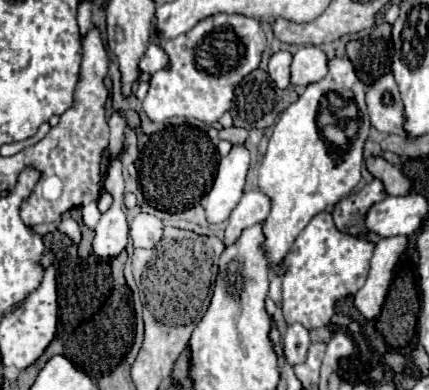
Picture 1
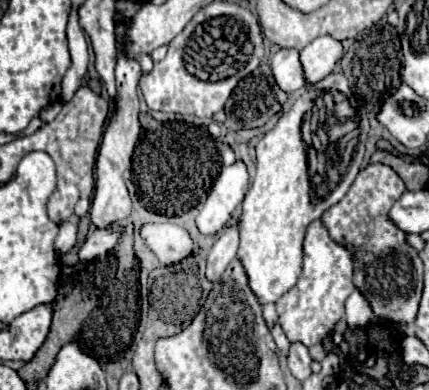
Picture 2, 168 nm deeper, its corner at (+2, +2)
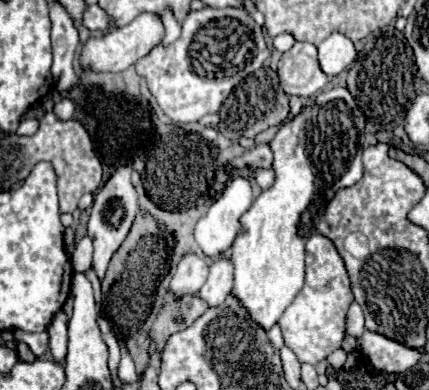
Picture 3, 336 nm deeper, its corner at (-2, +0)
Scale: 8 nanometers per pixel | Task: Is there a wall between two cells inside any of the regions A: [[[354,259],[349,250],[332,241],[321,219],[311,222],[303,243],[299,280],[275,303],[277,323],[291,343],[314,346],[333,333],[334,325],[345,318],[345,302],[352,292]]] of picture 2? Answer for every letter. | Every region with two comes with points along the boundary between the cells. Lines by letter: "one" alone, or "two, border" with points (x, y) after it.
A: one

